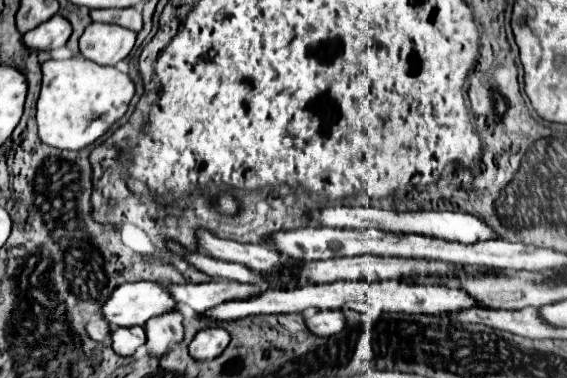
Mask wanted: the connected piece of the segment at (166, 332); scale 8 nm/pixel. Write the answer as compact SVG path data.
M178 310L158 316L158 318L150 318L144 324L144 330L146 330L146 338L148 338L148 342L146 342L148 352L156 358L170 352L172 344L180 344L184 340L182 314Z

